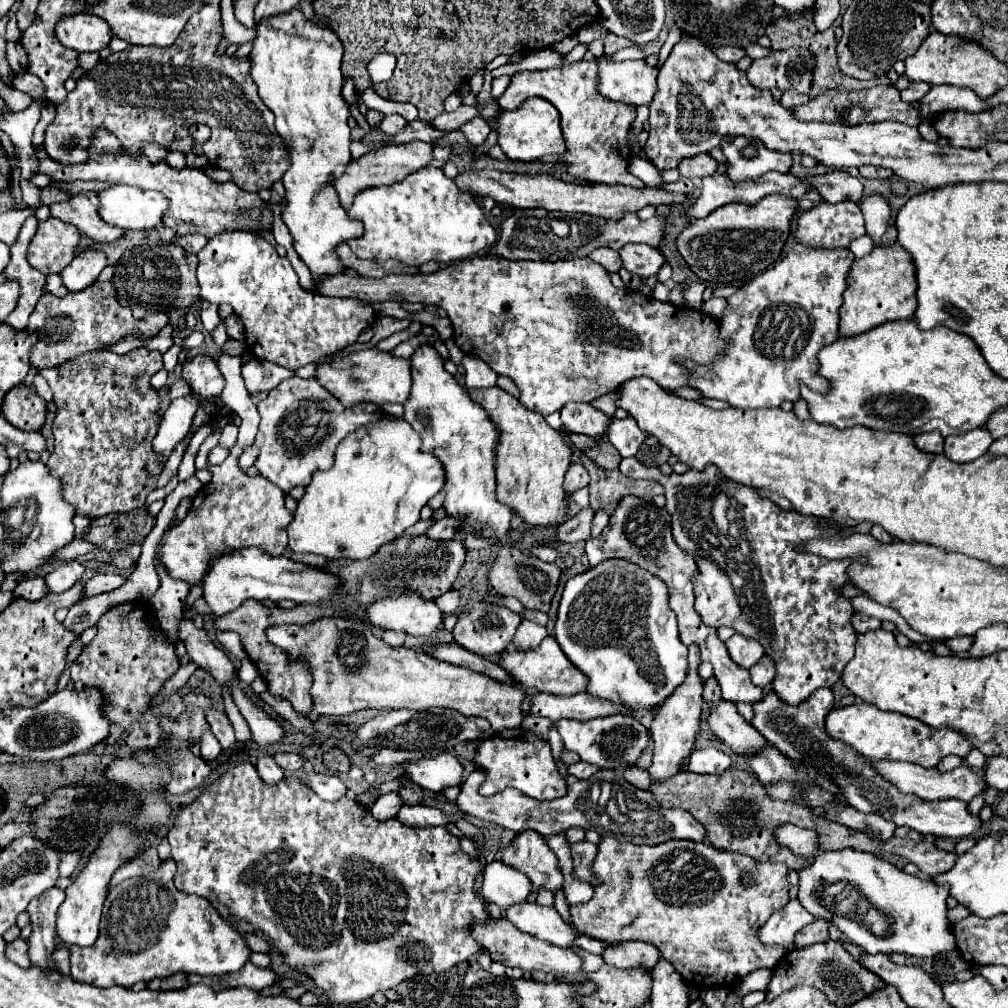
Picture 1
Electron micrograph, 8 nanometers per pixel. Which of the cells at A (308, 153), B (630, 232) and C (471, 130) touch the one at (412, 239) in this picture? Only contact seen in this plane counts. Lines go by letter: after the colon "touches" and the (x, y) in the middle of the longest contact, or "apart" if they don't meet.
A: touches (362, 224)
B: touches (493, 242)
C: apart

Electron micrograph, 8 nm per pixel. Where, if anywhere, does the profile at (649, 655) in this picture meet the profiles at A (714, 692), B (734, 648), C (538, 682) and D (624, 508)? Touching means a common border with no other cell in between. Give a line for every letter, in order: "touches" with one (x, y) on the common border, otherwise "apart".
A: apart
B: apart
C: touches (572, 662)
D: touches (660, 580)

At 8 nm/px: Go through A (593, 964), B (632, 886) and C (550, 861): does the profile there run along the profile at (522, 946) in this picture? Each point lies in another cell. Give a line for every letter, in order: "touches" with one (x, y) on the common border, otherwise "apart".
A: touches (580, 958)
B: apart
C: apart

